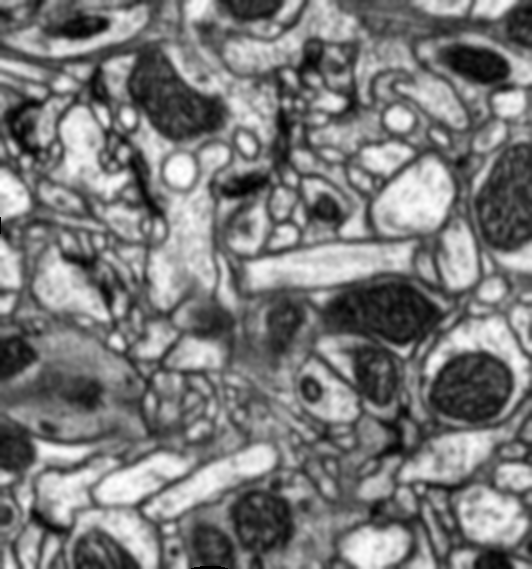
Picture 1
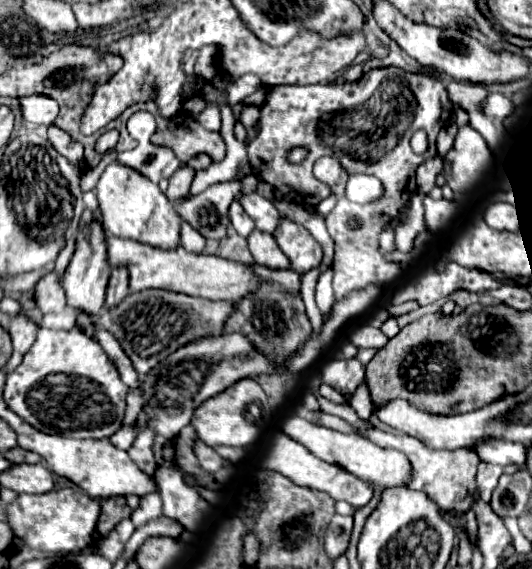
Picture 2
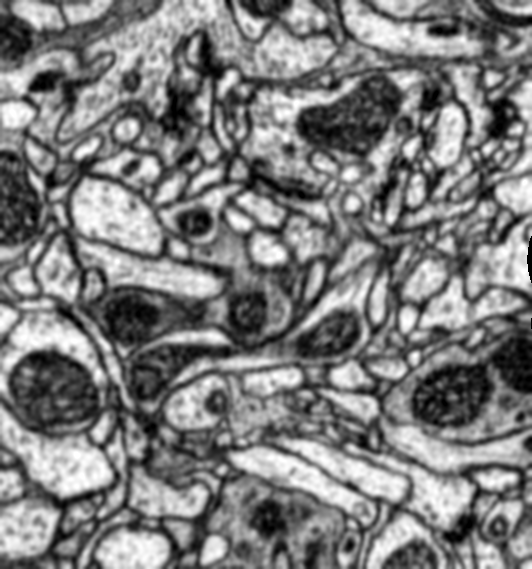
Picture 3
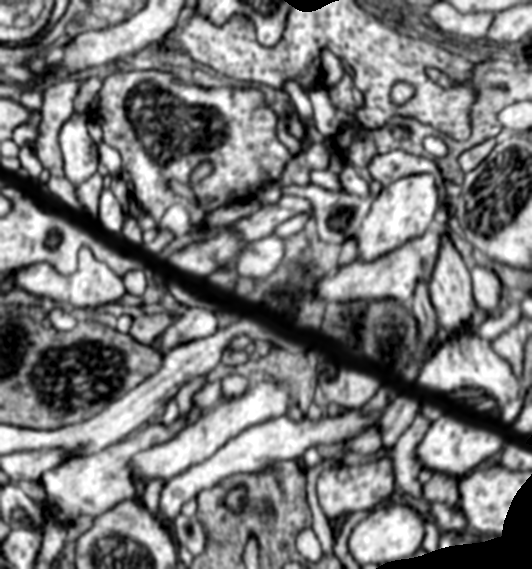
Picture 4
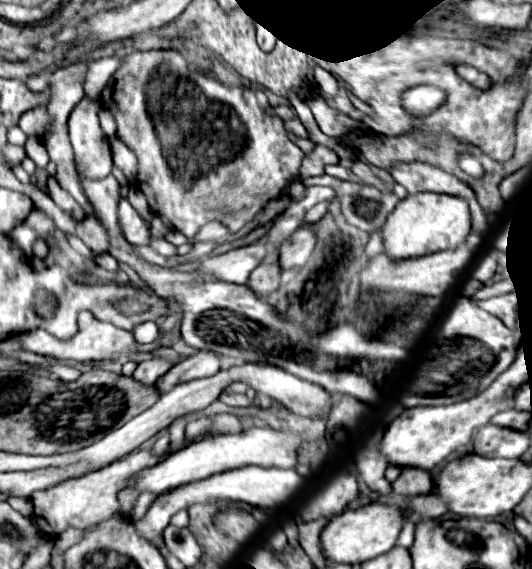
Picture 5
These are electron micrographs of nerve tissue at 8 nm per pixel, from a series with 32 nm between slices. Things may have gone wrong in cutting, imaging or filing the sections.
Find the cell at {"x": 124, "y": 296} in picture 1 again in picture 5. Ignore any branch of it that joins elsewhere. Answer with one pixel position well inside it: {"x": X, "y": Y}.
{"x": 147, "y": 332}

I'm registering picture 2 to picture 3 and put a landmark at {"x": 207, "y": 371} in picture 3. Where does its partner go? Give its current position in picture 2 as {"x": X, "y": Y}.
{"x": 237, "y": 379}

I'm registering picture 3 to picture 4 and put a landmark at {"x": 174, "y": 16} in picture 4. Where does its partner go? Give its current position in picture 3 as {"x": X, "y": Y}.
{"x": 347, "y": 27}

